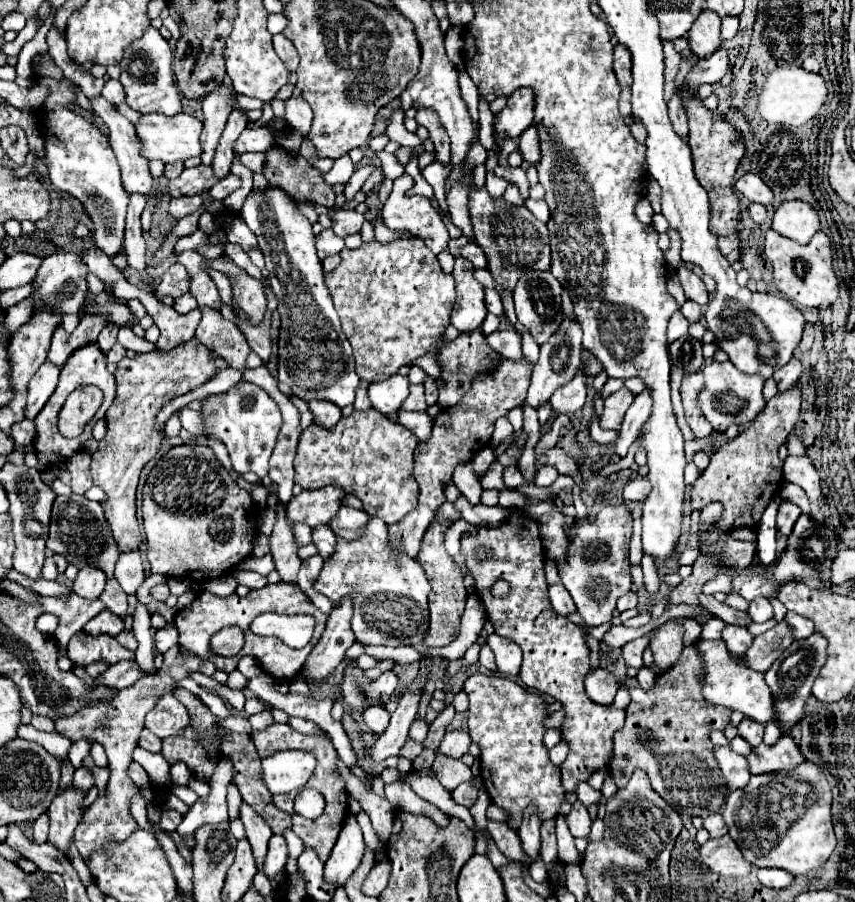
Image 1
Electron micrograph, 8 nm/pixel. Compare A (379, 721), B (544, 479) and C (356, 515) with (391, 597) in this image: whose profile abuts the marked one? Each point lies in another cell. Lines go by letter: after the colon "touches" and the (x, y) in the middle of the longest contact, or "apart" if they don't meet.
A: apart
B: apart
C: touches (356, 538)

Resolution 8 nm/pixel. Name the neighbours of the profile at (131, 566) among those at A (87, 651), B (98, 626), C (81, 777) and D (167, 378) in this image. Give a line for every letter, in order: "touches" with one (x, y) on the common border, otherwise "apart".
A: apart
B: apart
C: apart
D: touches (129, 551)

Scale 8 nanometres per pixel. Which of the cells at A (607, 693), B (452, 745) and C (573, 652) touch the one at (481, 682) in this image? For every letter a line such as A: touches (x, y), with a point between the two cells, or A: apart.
A: apart
B: touches (469, 735)
C: touches (561, 780)

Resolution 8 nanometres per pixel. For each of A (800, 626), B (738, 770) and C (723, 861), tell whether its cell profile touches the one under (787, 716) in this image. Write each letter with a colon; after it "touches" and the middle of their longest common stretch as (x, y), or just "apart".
A: touches (805, 637)
B: apart
C: apart

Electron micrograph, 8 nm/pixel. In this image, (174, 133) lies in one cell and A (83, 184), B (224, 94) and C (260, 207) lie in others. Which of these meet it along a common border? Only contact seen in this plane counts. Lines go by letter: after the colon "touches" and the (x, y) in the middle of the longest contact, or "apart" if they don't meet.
A: apart
B: touches (200, 140)
C: apart

